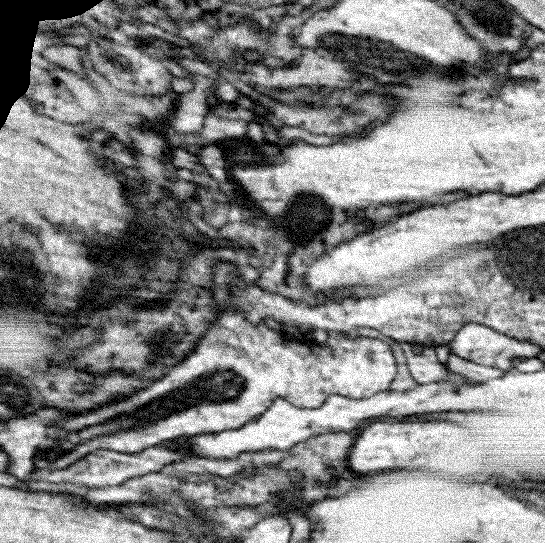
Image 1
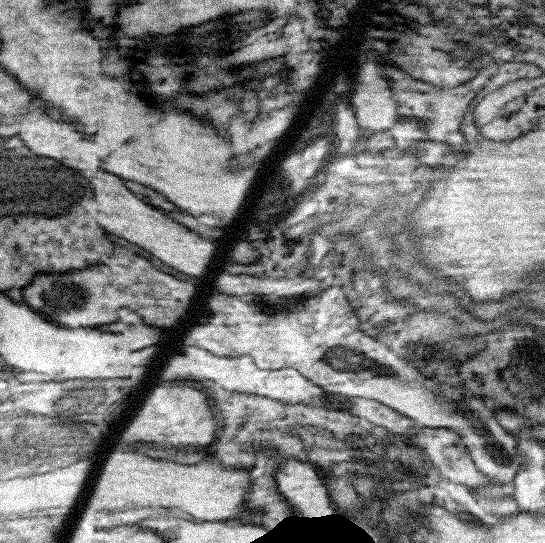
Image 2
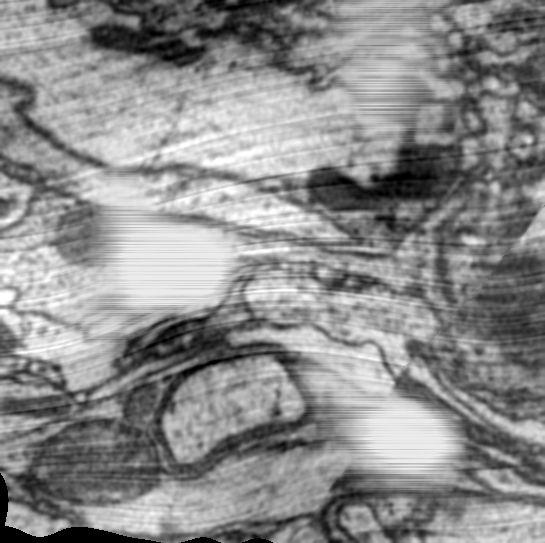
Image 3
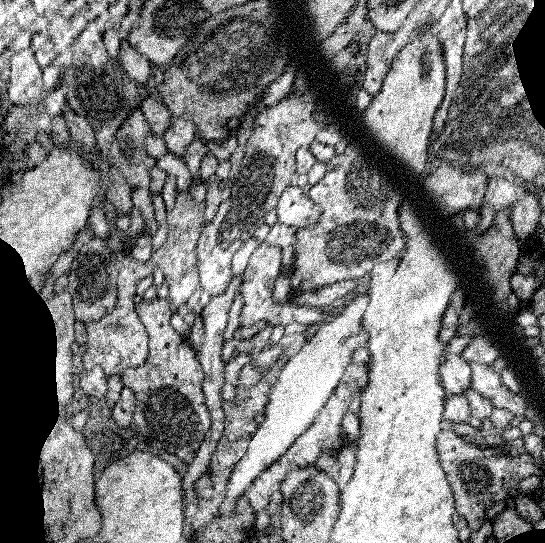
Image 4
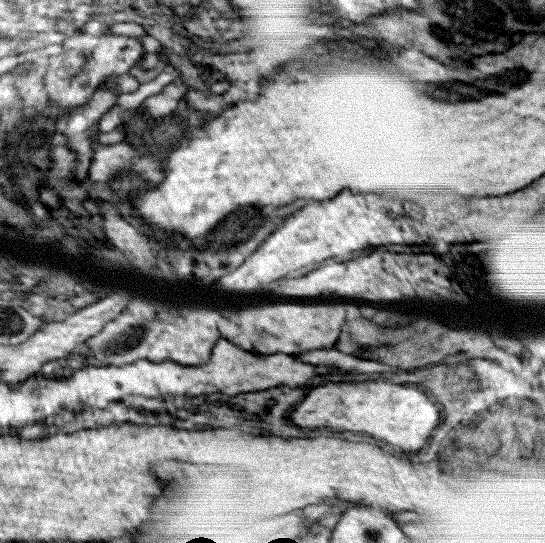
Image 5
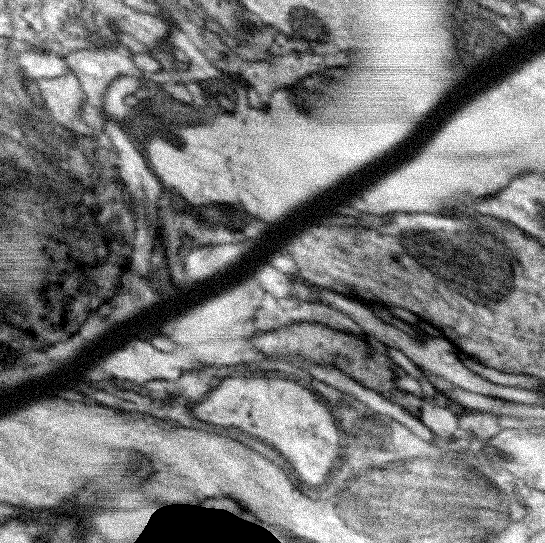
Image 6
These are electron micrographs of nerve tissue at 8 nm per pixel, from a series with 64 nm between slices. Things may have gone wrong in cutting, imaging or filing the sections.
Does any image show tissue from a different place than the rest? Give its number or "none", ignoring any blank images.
4

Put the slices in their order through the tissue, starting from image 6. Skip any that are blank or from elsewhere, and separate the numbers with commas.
6, 5, 3, 1, 2

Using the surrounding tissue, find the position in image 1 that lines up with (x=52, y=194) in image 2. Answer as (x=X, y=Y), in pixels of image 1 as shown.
(x=524, y=266)

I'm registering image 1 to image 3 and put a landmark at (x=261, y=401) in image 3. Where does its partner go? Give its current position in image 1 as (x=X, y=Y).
(x=384, y=451)

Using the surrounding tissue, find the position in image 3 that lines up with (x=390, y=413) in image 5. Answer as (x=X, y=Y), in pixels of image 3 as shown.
(x=204, y=409)

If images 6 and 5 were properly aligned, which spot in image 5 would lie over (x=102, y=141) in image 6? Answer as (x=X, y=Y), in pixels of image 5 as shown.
(x=79, y=203)

